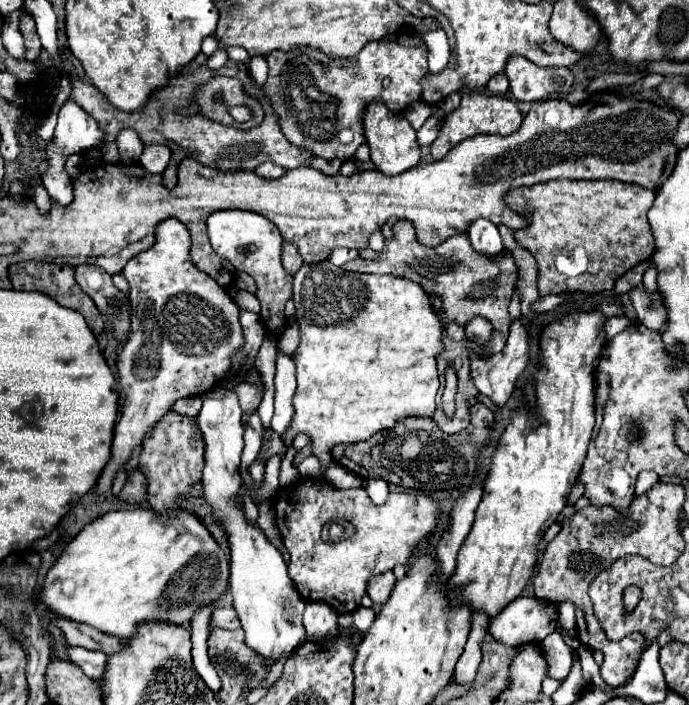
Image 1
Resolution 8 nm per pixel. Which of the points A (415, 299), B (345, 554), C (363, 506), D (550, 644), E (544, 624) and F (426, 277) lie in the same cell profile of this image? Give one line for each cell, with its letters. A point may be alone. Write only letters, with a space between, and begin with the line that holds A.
A
B C
D
E
F

